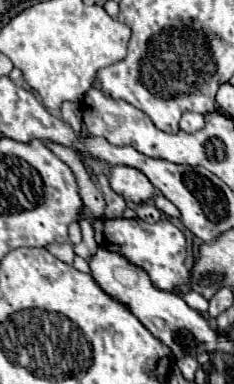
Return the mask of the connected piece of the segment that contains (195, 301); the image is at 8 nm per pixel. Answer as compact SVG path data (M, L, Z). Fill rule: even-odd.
M188 291L188 293L182 295L182 299L184 299L192 309L196 309L196 311L200 311L200 313L206 313L208 301L206 301L202 295L198 295L198 293L194 293L194 291Z

